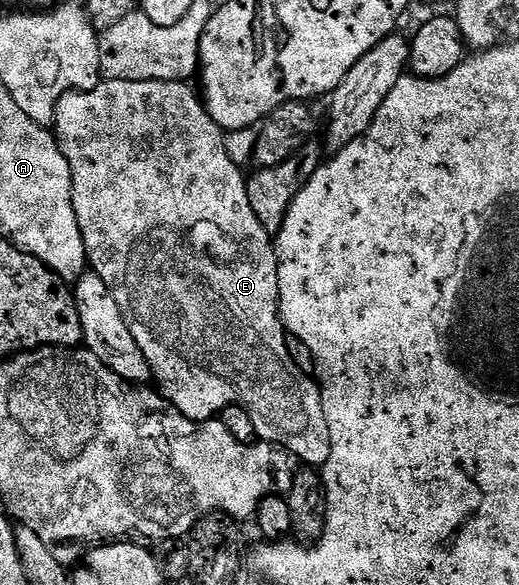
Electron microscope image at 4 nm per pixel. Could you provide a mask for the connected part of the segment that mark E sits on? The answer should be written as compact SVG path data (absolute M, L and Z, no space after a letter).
M113 80L100 81L98 86L94 86L91 90L80 90L61 96L61 100L55 109L55 125L53 133L61 152L65 156L65 160L69 160L69 168L71 169L71 199L73 200L73 208L77 216L77 224L81 228L81 236L83 243L87 249L87 260L90 269L101 276L101 280L105 280L105 284L111 289L111 294L117 300L117 304L121 308L121 316L125 320L125 324L129 328L129 332L133 332L133 340L137 340L137 344L141 348L144 358L151 365L151 375L160 394L168 400L171 405L178 408L184 416L195 422L212 421L217 415L220 415L224 408L234 405L240 405L247 409L249 416L253 419L256 437L267 443L268 445L276 445L280 449L284 449L288 454L294 456L300 463L306 464L311 468L321 468L329 460L329 452L331 451L331 441L329 440L329 424L325 424L325 412L323 411L323 393L318 385L318 381L311 377L306 371L297 368L287 351L288 333L283 329L283 319L279 317L279 258L275 255L275 243L273 235L265 228L261 228L261 220L257 220L257 215L253 212L252 206L249 204L249 192L247 191L247 178L244 171L230 159L226 151L225 132L213 120L213 116L209 116L206 105L198 93L195 94L190 90L191 87L187 82L130 82L129 80Z

